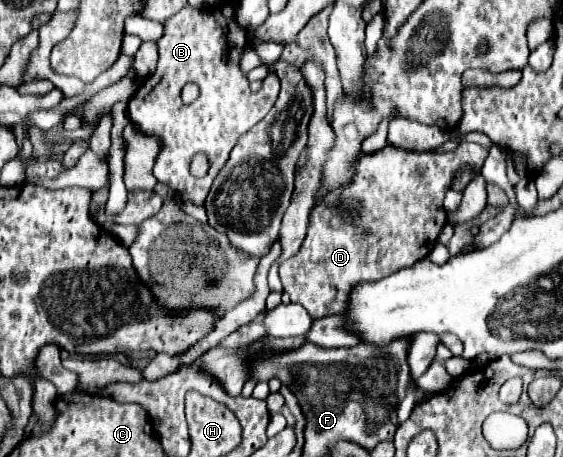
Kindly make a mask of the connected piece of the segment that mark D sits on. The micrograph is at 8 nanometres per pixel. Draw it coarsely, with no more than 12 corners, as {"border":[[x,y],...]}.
{"border":[[386,145],[310,213],[280,265],[290,301],[338,315],[356,281],[426,257],[442,201],[488,147]]}

